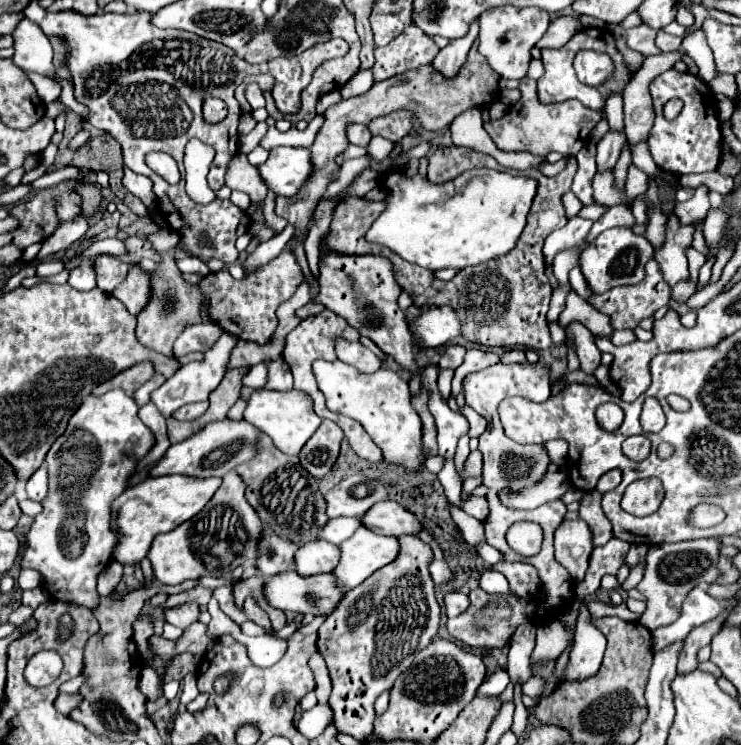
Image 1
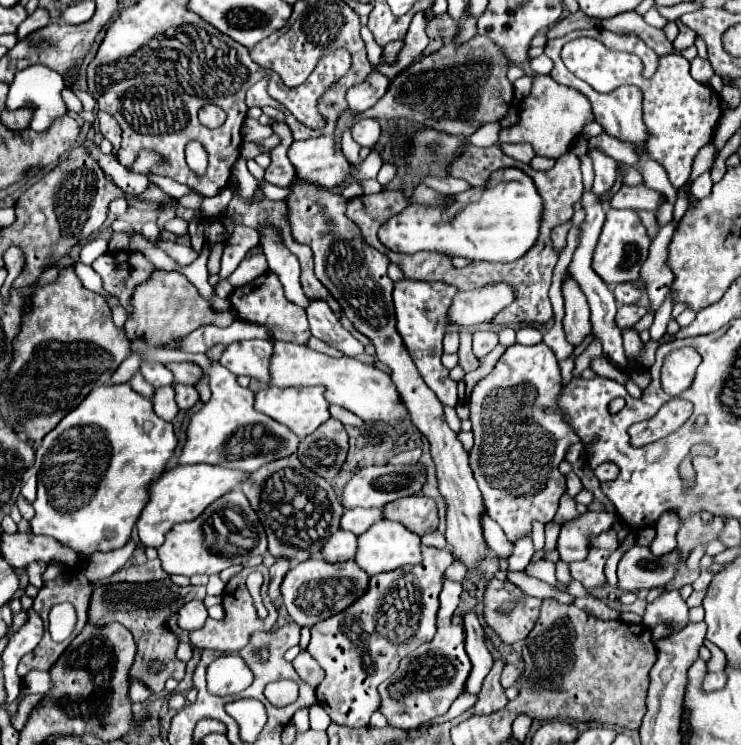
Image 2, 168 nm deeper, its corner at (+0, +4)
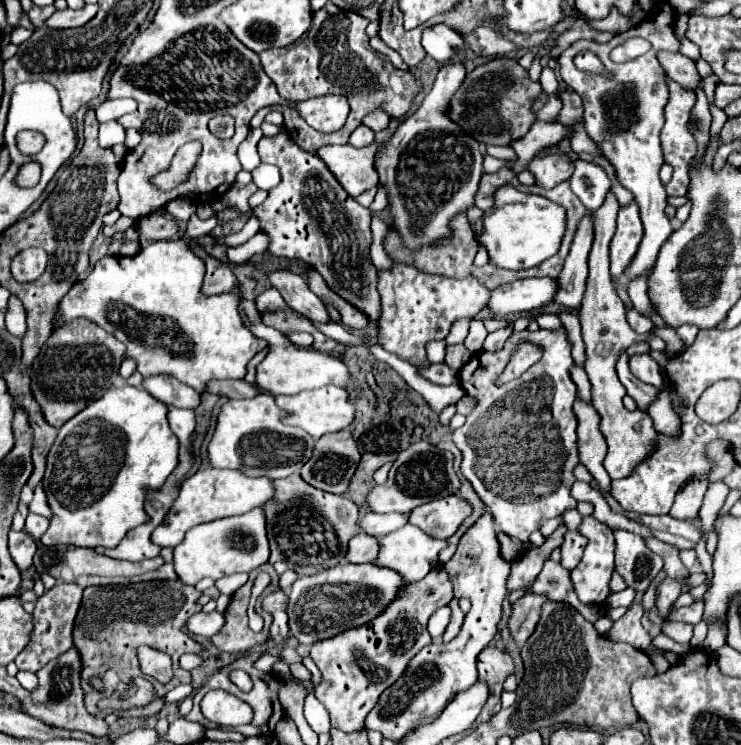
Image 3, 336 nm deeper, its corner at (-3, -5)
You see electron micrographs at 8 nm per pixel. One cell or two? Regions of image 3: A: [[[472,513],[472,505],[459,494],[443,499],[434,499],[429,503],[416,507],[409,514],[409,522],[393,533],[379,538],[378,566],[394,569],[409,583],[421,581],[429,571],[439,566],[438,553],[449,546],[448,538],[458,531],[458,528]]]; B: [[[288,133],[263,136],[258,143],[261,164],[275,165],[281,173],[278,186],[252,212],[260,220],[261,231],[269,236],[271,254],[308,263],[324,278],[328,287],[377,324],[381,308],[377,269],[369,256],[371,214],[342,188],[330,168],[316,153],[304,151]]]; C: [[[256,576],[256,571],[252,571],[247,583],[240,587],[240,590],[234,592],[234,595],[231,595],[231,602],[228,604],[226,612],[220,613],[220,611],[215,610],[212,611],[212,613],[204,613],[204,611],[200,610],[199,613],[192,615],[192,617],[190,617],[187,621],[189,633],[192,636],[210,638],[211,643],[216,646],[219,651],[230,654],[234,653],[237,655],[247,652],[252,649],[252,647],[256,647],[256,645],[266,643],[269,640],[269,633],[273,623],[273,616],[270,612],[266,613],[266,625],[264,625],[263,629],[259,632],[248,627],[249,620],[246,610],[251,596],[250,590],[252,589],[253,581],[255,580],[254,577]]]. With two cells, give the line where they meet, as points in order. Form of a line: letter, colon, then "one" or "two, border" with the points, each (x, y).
A: two, border (408, 522), (419, 526), (436, 538), (443, 538), (445, 540)
B: one
C: two, border (223, 613), (225, 622), (221, 629), (210, 638)

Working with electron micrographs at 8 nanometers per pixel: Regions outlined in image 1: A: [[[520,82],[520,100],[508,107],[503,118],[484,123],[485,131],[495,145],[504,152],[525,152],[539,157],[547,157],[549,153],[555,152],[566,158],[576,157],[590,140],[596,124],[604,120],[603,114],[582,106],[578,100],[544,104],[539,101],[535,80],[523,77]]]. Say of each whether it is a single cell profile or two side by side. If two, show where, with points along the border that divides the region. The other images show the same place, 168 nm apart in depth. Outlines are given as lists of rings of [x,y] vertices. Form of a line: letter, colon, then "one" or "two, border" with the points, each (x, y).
A: one

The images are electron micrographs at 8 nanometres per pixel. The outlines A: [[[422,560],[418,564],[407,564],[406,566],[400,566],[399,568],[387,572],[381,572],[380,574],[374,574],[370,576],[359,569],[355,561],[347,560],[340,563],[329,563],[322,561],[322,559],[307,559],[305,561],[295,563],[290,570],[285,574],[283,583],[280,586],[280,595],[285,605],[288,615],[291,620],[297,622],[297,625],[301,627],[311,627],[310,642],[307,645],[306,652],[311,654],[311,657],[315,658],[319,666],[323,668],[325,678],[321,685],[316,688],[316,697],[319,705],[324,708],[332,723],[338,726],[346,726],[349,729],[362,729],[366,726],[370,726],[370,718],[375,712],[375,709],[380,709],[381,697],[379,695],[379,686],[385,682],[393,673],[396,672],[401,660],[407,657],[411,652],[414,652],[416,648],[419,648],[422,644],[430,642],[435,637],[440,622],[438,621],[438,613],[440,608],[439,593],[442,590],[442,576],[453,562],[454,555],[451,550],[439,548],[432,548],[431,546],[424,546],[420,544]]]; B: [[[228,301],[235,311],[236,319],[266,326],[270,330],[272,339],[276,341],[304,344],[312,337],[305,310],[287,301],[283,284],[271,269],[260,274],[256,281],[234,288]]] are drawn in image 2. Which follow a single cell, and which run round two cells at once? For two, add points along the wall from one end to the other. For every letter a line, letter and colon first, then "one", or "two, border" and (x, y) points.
A: two, border (370, 576), (366, 588), (349, 605), (317, 621), (311, 627)
B: one

